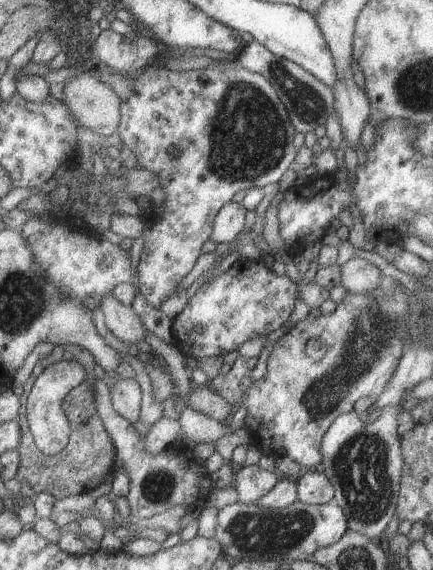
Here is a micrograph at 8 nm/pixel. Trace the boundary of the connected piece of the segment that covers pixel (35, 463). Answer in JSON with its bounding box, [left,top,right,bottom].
[17,345,119,500]

